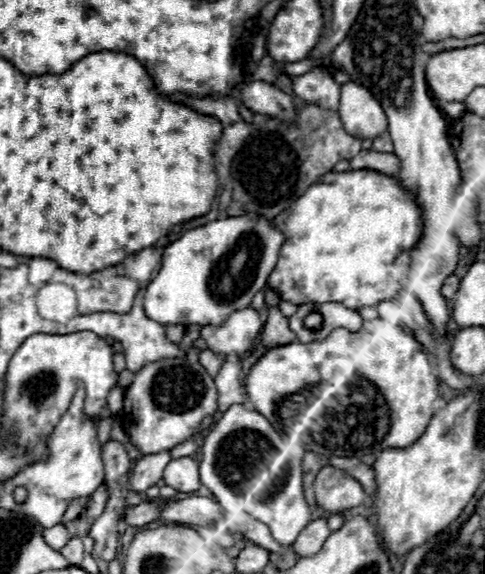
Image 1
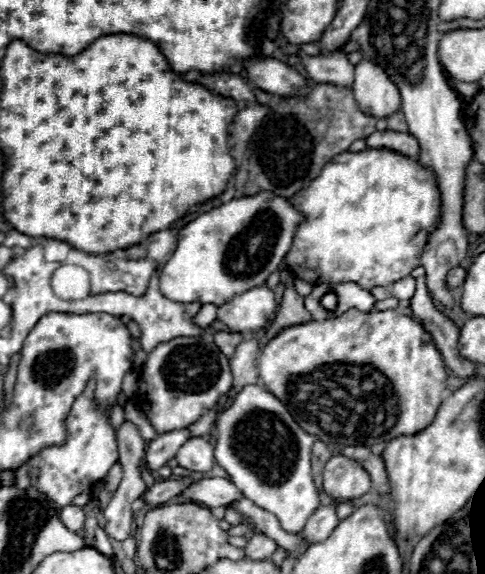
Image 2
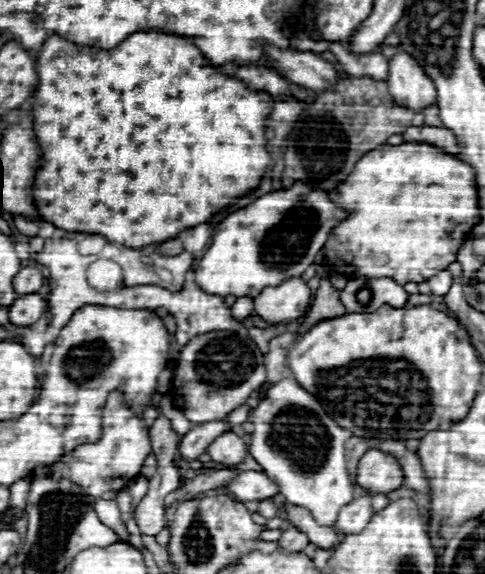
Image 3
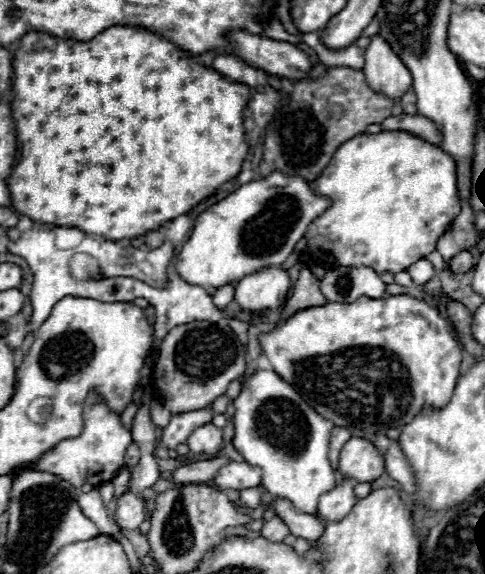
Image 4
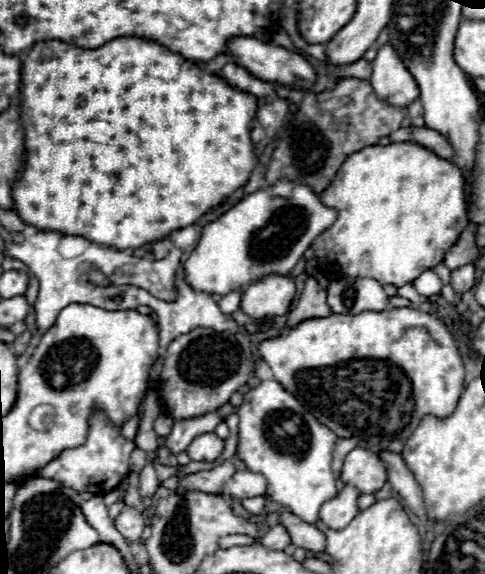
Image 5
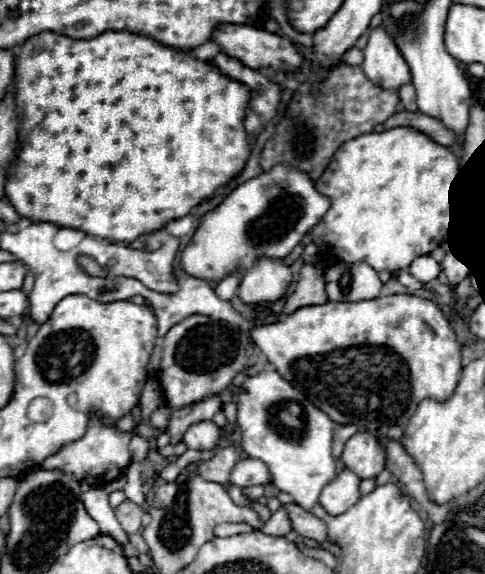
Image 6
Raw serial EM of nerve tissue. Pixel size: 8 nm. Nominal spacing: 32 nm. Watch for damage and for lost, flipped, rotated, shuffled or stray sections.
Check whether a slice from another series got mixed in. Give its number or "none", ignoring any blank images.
none

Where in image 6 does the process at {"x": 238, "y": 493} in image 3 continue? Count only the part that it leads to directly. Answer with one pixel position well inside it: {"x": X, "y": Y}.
{"x": 251, "y": 473}

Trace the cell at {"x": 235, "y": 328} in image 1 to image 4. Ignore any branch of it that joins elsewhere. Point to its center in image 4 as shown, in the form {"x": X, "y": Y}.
{"x": 266, "y": 289}

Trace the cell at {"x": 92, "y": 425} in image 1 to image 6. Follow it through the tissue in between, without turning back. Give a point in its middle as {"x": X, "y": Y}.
{"x": 103, "y": 455}

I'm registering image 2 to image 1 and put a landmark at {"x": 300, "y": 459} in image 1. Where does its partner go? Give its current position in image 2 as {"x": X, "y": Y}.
{"x": 308, "y": 450}

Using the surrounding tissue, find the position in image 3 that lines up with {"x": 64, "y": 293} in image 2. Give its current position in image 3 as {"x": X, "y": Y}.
{"x": 98, "y": 287}

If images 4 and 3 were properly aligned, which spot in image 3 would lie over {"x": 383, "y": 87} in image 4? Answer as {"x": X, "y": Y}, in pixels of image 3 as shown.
{"x": 406, "y": 96}

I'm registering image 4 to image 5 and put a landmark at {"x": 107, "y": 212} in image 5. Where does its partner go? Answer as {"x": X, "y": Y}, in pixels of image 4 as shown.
{"x": 101, "y": 204}

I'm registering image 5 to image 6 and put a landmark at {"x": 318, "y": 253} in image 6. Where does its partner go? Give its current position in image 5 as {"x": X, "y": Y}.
{"x": 323, "y": 265}

